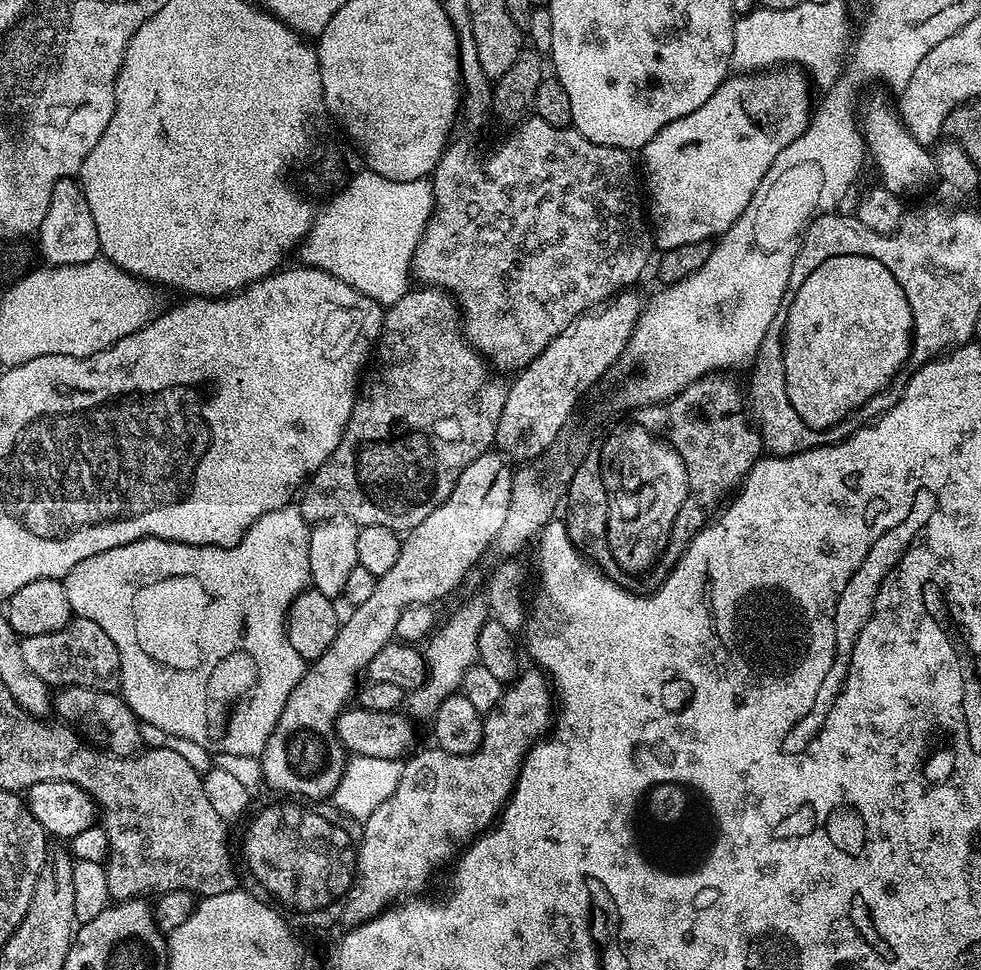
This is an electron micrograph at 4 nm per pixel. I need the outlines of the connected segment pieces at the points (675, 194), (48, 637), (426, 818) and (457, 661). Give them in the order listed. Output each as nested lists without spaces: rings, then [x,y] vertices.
[[[792,66],[775,74],[732,74],[714,90],[714,94],[710,94],[710,98],[706,98],[706,102],[702,102],[702,106],[698,106],[698,110],[694,110],[694,114],[670,122],[650,138],[642,150],[642,184],[646,189],[646,204],[650,209],[651,227],[655,229],[657,249],[711,241],[724,235],[742,214],[778,154],[808,129],[814,115],[811,91],[809,77]]]
[[[76,616],[62,630],[25,636],[20,645],[26,666],[30,666],[30,670],[53,689],[88,687],[111,692],[120,687],[118,646],[114,646],[110,634],[106,634],[98,622],[90,622],[90,618]]]
[[[528,666],[511,681],[496,709],[484,716],[484,737],[476,752],[471,752],[469,756],[459,756],[429,746],[417,756],[409,755],[403,761],[404,773],[394,794],[390,794],[390,798],[386,798],[386,802],[382,802],[382,806],[378,806],[378,810],[374,810],[374,814],[363,821],[364,833],[360,836],[360,848],[355,849],[358,875],[347,897],[343,919],[352,920],[348,922],[353,925],[362,924],[401,898],[412,898],[423,893],[420,891],[431,882],[436,868],[442,867],[448,859],[448,863],[453,859],[452,840],[471,841],[495,825],[516,788],[524,757],[533,744],[549,735],[553,724],[554,692],[550,681],[539,667]]]
[[[468,602],[460,607],[443,626],[432,634],[424,650],[426,675],[422,686],[413,689],[406,698],[406,706],[418,718],[431,719],[445,698],[460,689],[465,672],[477,663],[478,630],[488,618],[485,603]]]

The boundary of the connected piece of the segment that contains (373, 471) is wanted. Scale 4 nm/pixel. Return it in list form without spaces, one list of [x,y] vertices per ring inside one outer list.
[[[416,286],[398,302],[387,305],[374,364],[375,360],[376,372],[367,373],[368,381],[366,376],[334,454],[310,477],[299,497],[300,513],[309,525],[337,515],[347,516],[357,526],[384,526],[407,534],[450,498],[458,474],[496,443],[508,384],[496,384],[495,378],[488,376],[490,368],[484,357],[464,339],[462,313],[451,292]]]

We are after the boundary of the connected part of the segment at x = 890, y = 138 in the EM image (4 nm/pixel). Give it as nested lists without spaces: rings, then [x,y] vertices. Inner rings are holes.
[[[880,100],[870,101],[868,109],[862,112],[862,135],[867,155],[880,171],[879,183],[890,190],[890,194],[901,198],[920,196],[932,183],[937,183],[933,153],[909,134],[907,124],[901,120],[899,111],[893,105],[891,108]]]

